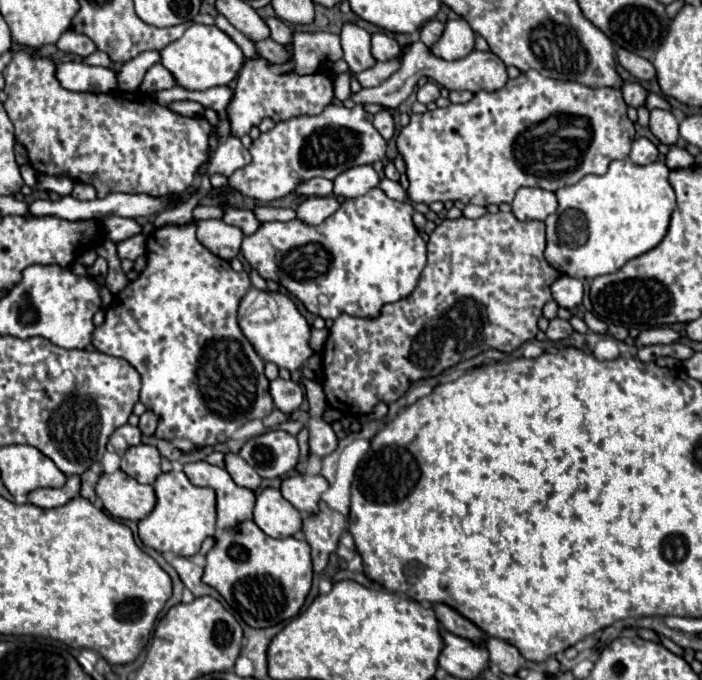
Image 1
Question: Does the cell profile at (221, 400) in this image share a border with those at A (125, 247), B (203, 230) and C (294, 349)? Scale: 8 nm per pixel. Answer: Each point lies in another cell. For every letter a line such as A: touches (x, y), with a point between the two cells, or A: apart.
A: touches (145, 245)
B: touches (205, 246)
C: touches (243, 332)

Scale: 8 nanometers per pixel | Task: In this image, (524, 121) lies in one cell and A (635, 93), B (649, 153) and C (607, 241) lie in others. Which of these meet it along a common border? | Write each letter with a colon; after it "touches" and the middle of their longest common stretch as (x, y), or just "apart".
A: touches (623, 97)
B: touches (630, 148)
C: touches (591, 174)

